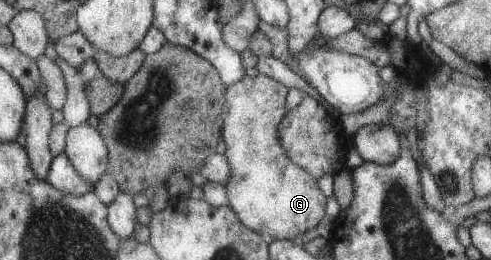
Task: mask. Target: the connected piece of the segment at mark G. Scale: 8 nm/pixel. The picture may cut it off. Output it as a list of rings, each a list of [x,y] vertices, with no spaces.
[[[258,74],[254,79],[244,76],[240,81],[226,88],[226,113],[223,121],[223,140],[226,145],[225,157],[230,165],[230,179],[225,185],[228,204],[242,223],[262,235],[268,241],[292,240],[312,229],[326,215],[326,195],[322,193],[317,178],[300,169],[282,149],[278,141],[278,127],[286,115],[286,95],[289,88],[270,78]]]

